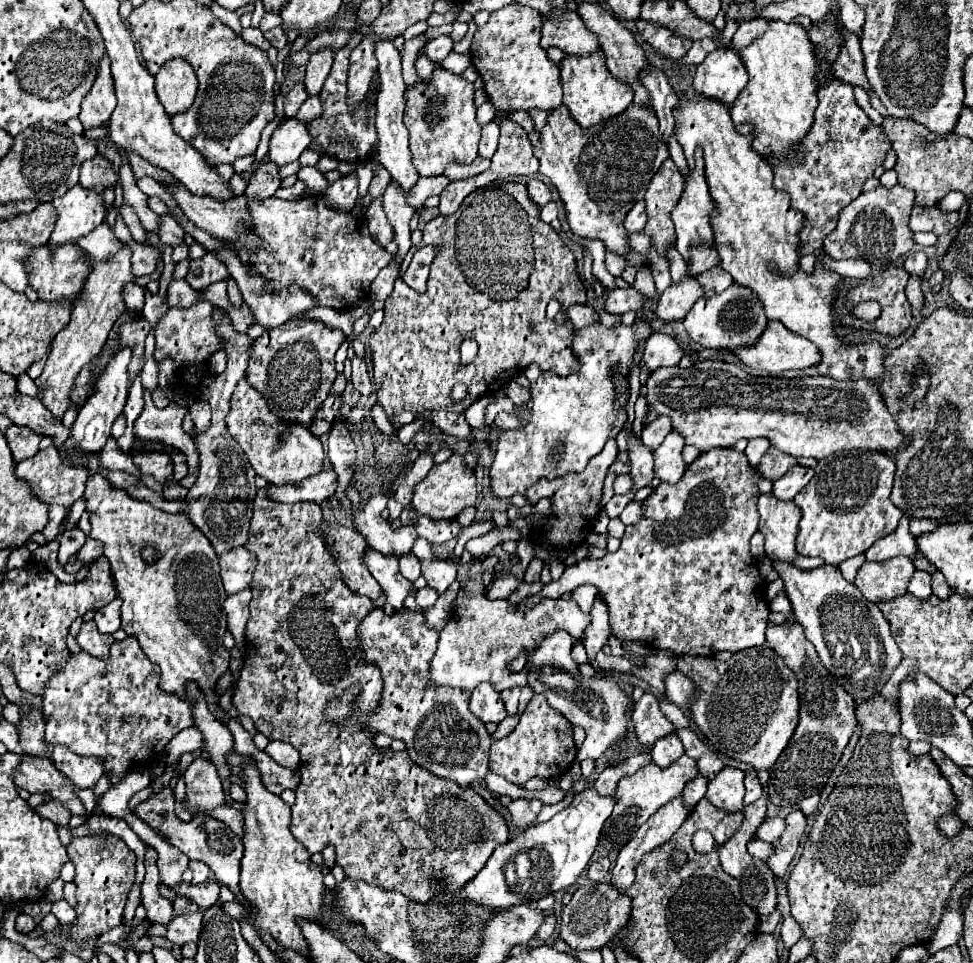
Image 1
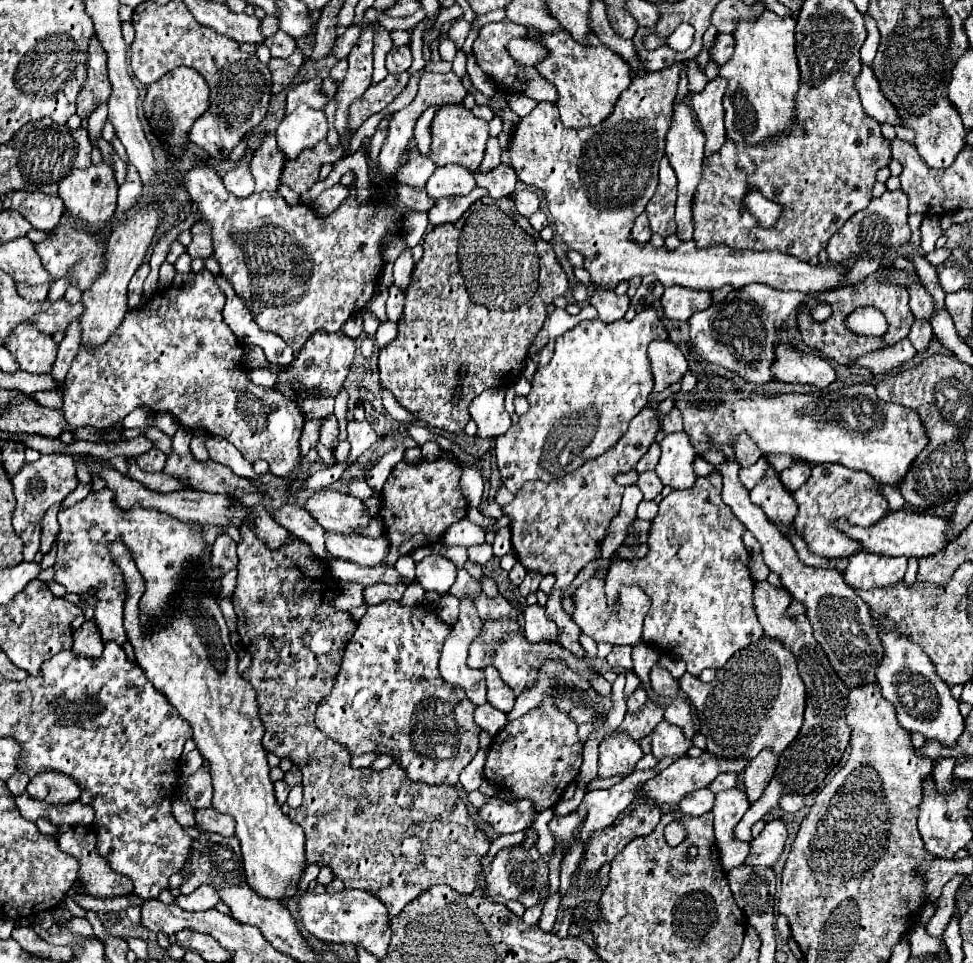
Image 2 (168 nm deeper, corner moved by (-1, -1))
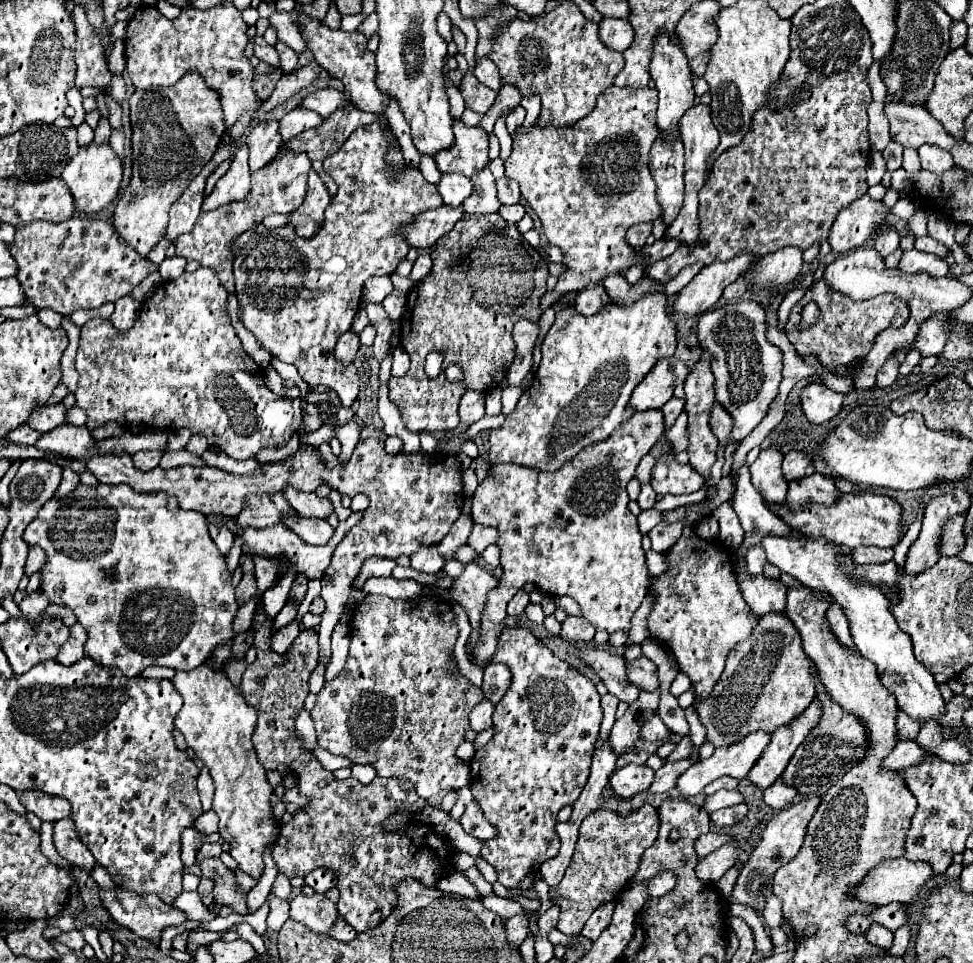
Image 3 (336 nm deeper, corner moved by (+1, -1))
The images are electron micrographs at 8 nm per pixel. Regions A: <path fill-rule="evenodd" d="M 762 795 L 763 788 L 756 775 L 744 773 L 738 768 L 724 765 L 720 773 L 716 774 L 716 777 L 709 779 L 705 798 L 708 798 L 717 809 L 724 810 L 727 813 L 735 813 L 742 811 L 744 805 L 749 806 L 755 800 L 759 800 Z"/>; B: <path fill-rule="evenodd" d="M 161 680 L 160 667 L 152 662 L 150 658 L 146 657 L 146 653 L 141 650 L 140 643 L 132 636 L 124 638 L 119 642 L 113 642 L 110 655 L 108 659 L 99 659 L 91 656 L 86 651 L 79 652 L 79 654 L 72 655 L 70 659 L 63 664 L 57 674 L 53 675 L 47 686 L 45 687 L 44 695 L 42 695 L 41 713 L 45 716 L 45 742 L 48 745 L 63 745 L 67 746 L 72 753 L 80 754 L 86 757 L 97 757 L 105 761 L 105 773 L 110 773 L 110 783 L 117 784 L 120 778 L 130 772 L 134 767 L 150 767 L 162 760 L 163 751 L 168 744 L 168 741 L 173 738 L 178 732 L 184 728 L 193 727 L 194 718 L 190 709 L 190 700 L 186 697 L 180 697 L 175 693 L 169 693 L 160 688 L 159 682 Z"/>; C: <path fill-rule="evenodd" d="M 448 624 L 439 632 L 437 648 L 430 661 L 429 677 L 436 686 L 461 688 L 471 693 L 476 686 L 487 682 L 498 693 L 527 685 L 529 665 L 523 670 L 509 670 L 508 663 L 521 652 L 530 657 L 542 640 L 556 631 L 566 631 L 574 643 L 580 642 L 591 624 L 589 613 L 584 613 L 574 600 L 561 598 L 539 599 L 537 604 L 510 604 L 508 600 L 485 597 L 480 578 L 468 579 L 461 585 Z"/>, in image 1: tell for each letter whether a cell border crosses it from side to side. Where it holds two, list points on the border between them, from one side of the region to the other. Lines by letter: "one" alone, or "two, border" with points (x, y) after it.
A: two, border (746, 773), (743, 778), (744, 794), (742, 802), (744, 804)
B: one
C: one

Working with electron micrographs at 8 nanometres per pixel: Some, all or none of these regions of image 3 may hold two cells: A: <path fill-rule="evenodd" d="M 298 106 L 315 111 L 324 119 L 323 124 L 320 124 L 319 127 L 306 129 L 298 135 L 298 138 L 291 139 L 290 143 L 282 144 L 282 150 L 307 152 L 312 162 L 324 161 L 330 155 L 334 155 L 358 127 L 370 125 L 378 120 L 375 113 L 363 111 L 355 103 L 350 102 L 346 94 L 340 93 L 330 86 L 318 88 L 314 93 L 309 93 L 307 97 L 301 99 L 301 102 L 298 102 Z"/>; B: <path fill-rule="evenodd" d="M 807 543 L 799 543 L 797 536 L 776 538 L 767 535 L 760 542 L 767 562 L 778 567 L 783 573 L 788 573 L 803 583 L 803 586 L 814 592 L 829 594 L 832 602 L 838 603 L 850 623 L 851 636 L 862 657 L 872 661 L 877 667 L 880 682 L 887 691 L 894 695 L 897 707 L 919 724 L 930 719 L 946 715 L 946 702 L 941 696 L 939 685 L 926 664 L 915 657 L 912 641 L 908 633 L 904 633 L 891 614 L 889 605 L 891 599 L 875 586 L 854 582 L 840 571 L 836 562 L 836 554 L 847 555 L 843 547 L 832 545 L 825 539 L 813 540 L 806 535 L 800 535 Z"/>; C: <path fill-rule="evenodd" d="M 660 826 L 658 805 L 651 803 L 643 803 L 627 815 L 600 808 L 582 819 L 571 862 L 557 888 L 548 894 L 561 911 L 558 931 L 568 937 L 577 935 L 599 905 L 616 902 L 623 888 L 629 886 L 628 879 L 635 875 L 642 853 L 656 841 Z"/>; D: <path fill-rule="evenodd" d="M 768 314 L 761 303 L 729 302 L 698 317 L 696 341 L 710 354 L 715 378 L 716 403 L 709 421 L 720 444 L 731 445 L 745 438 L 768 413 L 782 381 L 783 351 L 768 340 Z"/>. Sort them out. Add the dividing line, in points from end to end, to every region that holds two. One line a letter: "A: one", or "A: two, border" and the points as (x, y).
A: two, border (350, 102), (343, 106), (338, 106), (324, 119)
B: one
C: one
D: two, border (716, 403), (721, 404), (730, 414), (733, 423), (731, 436), (737, 441)

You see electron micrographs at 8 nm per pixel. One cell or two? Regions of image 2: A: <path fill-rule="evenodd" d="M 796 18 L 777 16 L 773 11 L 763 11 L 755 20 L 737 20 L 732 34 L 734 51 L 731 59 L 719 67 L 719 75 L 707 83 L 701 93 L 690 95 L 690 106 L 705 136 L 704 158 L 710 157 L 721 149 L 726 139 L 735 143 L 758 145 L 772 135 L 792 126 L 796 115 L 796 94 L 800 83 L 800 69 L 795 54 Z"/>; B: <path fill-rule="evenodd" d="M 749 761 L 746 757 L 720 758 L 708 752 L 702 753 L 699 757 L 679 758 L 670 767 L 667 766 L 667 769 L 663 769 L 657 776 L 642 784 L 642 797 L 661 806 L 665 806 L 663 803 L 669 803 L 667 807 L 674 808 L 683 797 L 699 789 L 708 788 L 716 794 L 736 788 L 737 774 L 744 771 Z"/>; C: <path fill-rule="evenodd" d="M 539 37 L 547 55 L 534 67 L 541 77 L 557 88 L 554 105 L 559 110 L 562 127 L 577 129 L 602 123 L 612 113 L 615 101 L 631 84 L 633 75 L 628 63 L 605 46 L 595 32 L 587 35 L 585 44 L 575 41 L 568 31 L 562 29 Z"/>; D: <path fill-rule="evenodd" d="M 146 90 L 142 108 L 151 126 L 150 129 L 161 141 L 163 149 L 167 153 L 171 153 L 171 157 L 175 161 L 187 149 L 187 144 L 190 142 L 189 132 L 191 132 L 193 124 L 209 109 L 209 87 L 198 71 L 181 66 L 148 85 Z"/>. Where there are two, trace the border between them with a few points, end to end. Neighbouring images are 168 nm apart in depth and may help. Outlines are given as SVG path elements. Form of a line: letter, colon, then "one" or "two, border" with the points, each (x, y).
A: two, border (718, 76), (726, 80), (726, 88), (721, 99), (726, 138)
B: two, border (736, 774), (734, 772), (723, 772), (708, 787)
C: one
D: one

